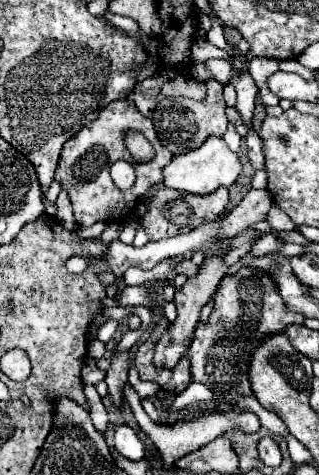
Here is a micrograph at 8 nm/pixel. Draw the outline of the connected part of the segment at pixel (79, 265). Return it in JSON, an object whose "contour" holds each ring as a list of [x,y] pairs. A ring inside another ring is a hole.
{"contour":[[[69,257],[67,259],[67,271],[69,273],[82,273],[92,261],[97,261],[97,259],[91,259],[91,257]]]}

